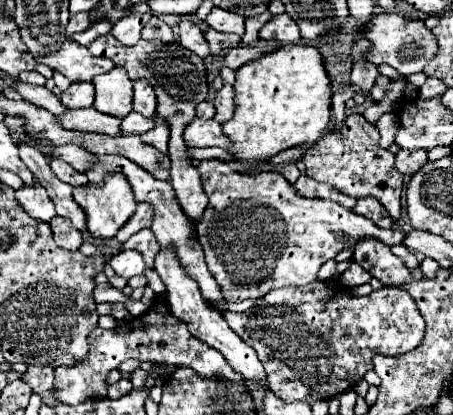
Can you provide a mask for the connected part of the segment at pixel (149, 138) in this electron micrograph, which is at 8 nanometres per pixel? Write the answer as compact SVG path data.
M157 115L155 127L151 131L147 131L145 135L141 135L141 141L147 145L157 147L161 153L167 153L167 141L169 141L169 123Z

